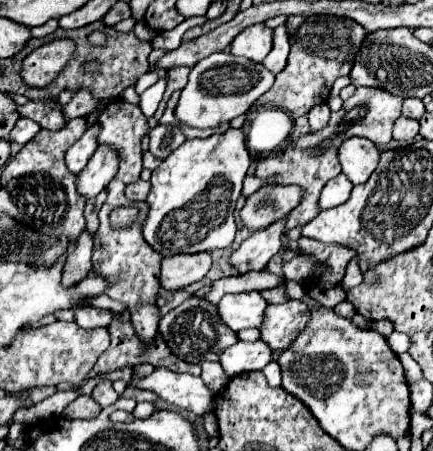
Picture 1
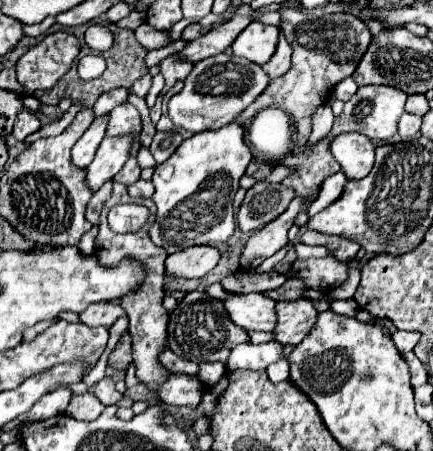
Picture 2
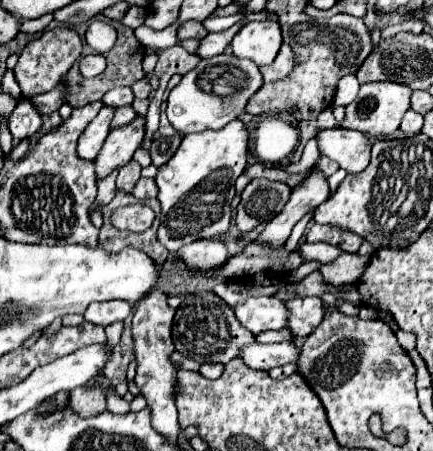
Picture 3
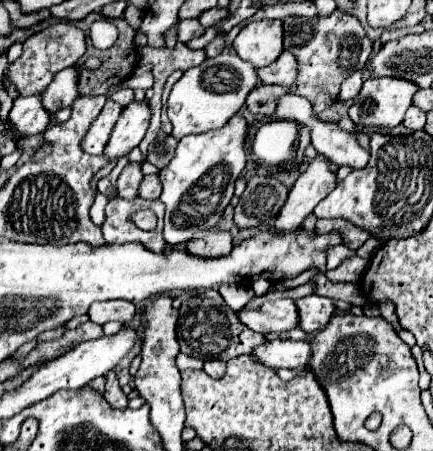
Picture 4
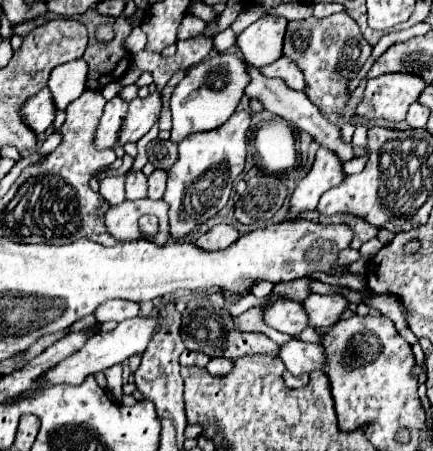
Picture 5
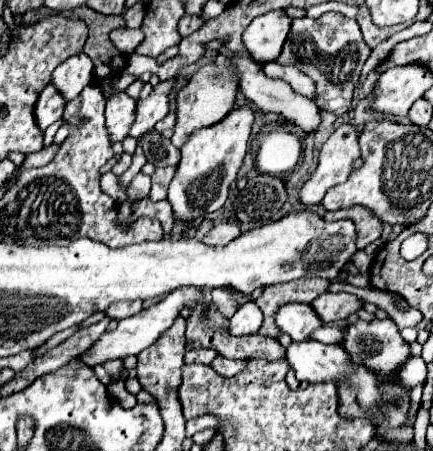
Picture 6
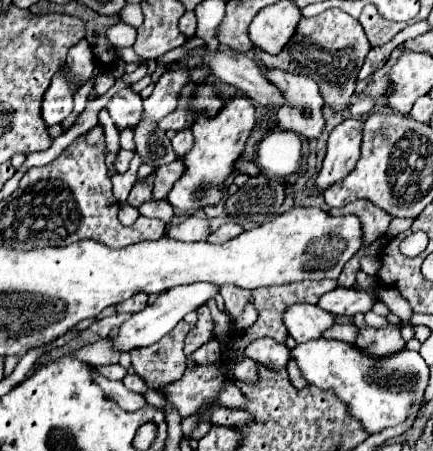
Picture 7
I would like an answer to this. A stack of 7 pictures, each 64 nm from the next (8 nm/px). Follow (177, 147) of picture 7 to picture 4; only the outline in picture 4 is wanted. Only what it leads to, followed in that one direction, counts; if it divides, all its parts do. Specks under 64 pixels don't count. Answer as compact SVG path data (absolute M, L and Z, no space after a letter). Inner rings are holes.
M224 50L216 58L206 58L200 66L190 68L174 84L168 98L168 118L172 122L172 136L176 140L188 134L202 134L212 128L222 128L244 104L252 88L256 88L258 76L252 64L242 60L236 52Z

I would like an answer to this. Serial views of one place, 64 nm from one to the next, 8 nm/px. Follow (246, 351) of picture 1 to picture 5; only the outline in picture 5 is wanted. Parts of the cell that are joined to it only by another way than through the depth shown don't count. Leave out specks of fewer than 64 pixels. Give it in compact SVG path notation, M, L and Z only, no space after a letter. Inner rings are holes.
M292 338L288 344L280 346L280 358L294 376L310 374L310 372L324 372L324 368L326 368L324 346L312 344L312 342L302 342L296 338Z

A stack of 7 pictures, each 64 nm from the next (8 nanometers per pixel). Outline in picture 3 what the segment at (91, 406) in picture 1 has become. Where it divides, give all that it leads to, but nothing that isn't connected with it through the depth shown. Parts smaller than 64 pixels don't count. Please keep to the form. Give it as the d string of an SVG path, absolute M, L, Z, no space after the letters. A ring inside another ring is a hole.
M102 384L76 388L74 392L70 392L70 404L80 416L94 416L106 410L106 396Z

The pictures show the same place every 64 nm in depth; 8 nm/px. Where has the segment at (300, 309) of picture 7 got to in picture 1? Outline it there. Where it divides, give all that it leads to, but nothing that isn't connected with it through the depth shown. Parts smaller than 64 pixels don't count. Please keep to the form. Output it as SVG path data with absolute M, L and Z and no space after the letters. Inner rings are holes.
M244 292L244 294L226 294L218 302L218 312L222 322L234 332L242 328L260 328L264 324L264 312L268 302L260 296L260 292Z

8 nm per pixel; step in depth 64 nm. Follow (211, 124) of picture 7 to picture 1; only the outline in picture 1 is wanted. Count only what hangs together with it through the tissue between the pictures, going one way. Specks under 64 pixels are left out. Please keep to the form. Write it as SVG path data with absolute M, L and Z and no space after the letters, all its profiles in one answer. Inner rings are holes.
M228 128L224 134L212 134L208 138L186 140L178 146L162 164L152 172L152 190L146 198L150 204L150 214L144 224L146 242L160 252L162 256L174 254L194 254L194 252L212 252L232 244L236 234L234 208L242 190L242 180L250 166L250 154L246 148L244 132L238 128Z

